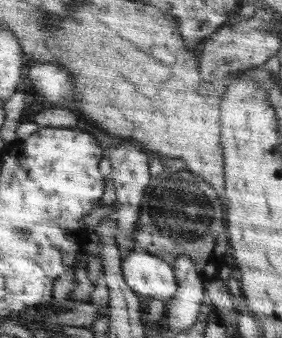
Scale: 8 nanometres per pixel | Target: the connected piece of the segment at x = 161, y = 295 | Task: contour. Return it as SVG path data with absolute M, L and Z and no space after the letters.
M137 247L121 266L125 282L136 293L162 301L175 296L178 284L168 262Z

